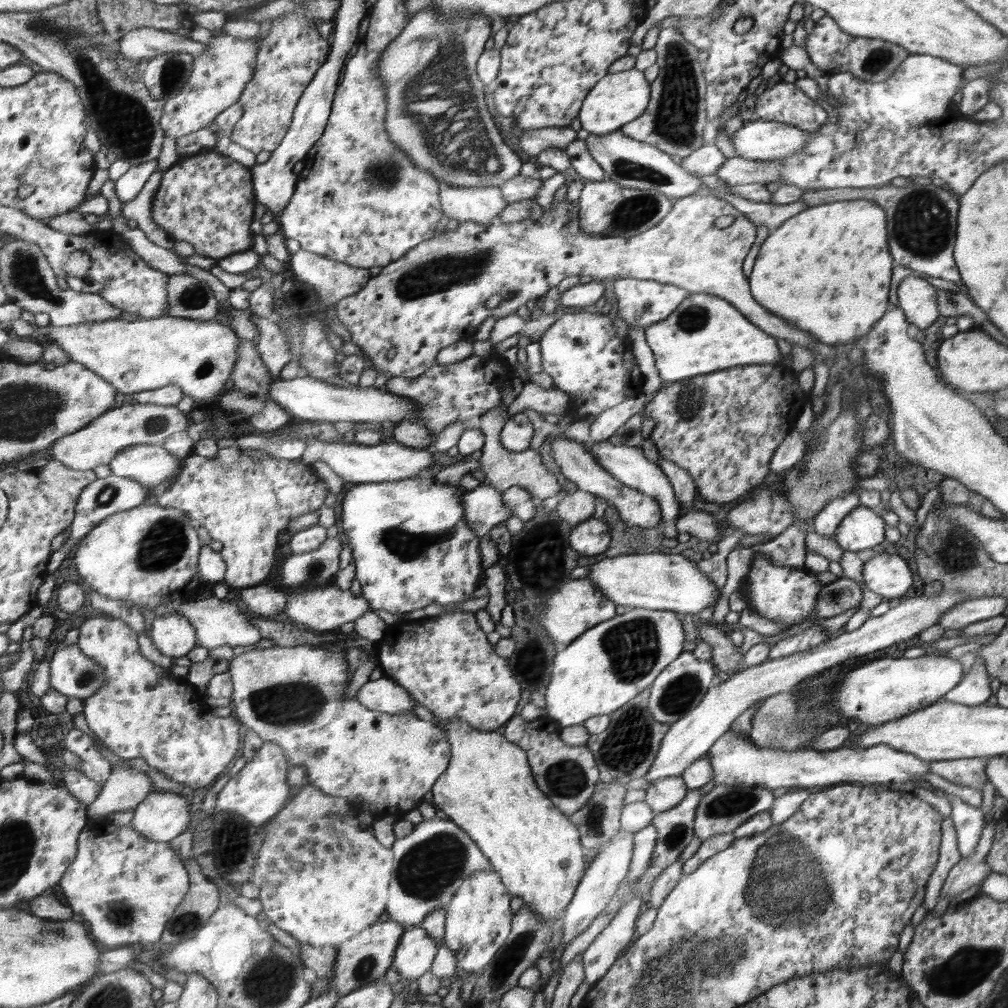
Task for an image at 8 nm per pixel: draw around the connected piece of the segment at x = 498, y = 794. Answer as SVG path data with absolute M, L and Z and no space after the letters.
M460 717L435 718L445 728L451 757L448 768L434 783L432 804L438 806L450 821L458 824L475 840L513 896L522 898L524 904L541 919L553 923L560 920L587 870L587 853L580 844L578 828L538 788L527 751L516 743L508 742L500 733L478 730Z

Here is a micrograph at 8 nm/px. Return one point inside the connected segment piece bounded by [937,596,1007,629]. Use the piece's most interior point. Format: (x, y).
(971, 611)

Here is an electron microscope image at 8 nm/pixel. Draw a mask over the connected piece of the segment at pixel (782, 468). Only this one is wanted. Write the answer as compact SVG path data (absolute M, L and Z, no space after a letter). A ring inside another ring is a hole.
M791 430L784 437L782 444L778 446L770 461L770 472L779 477L788 474L788 471L800 461L805 454L806 440L801 436L800 431Z

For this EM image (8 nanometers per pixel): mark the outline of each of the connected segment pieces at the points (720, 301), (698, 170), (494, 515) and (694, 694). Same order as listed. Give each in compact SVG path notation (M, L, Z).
M706 293L689 294L666 318L644 330L660 379L672 383L748 364L782 360L776 338L752 324L727 299Z
M714 142L704 143L694 153L689 154L679 164L686 172L694 174L697 177L714 175L717 168L728 158Z
M480 484L463 496L464 516L468 524L478 524L476 534L480 539L493 526L510 518L513 514L502 500L502 493L493 486Z
M684 651L679 655L680 658L675 658L676 662L672 661L672 666L668 666L660 678L655 678L656 686L649 686L648 708L656 722L672 725L695 709L706 696L710 684L713 684L712 678L716 676L710 660L698 659L692 651Z

